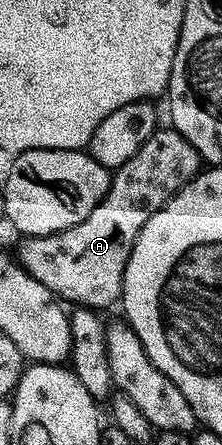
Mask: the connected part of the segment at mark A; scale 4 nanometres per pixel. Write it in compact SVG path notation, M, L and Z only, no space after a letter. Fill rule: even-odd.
M159 128L132 160L113 171L108 196L102 201L100 208L96 208L96 212L92 212L92 216L84 220L84 224L68 228L68 232L56 232L56 236L25 239L21 243L23 246L16 250L18 262L33 278L40 280L44 288L48 288L71 307L95 312L103 312L109 306L117 307L122 301L128 260L132 260L132 252L136 248L140 232L144 232L148 220L152 220L156 212L163 210L203 170L202 157L198 155L196 148L192 148L192 144L188 144L188 140L184 140L184 136L180 136L173 128Z

